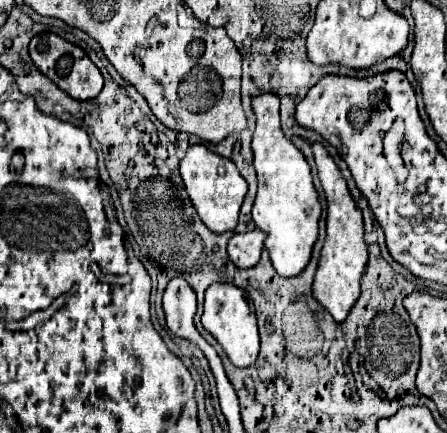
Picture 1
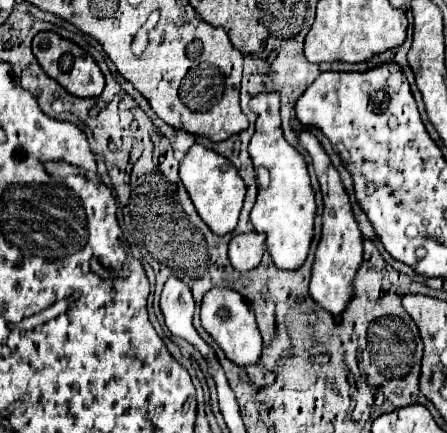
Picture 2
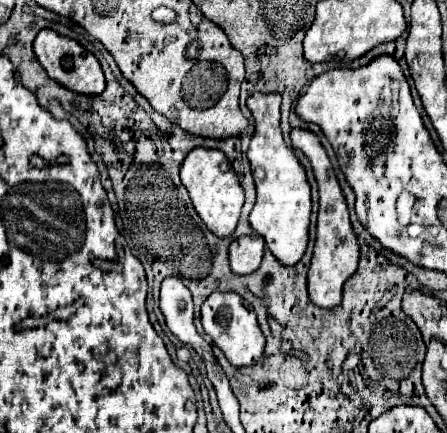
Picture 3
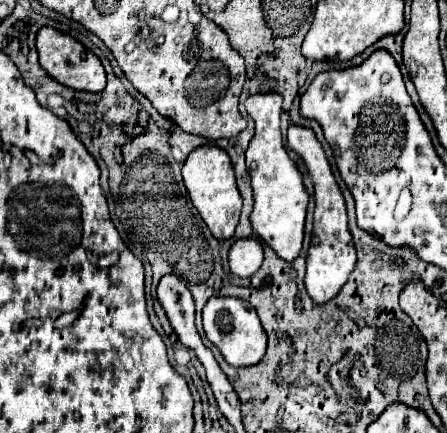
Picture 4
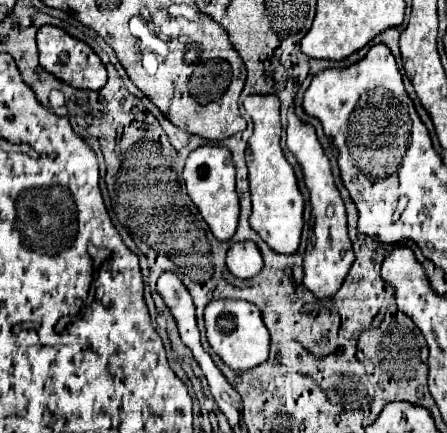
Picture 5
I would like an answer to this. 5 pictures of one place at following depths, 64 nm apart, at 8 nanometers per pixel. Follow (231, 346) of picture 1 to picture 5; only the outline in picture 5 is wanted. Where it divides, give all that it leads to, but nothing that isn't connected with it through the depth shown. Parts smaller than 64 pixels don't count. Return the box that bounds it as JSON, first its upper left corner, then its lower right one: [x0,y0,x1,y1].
[204,300,270,372]

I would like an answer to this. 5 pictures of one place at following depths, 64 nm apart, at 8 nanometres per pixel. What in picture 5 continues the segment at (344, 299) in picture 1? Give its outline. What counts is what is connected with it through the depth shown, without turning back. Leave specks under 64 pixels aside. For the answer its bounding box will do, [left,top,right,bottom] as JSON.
[286,106,354,298]

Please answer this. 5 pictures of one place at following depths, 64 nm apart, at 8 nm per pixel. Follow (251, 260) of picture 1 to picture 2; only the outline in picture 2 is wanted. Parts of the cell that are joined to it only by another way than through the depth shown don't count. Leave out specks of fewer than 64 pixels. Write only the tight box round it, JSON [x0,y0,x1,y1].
[228,232,264,272]

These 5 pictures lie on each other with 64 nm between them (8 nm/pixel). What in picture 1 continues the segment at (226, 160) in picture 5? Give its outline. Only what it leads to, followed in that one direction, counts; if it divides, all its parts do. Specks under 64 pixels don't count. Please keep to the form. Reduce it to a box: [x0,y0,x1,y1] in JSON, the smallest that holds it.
[180,144,248,234]

